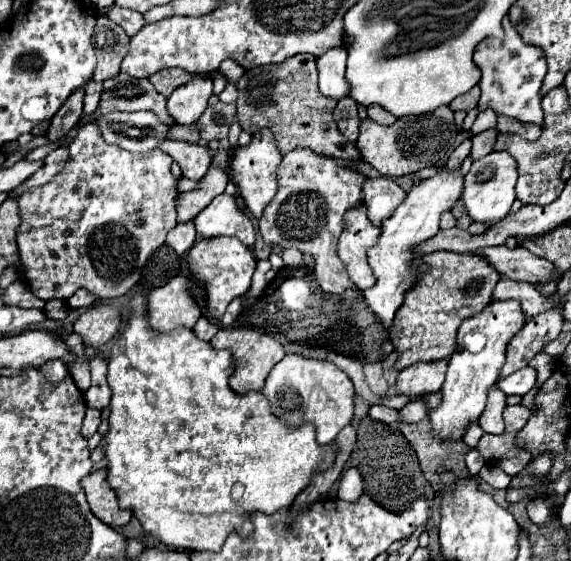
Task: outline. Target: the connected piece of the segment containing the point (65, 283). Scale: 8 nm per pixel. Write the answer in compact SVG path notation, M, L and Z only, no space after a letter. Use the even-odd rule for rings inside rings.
M93 121L93 123L87 123L83 127L79 127L77 135L73 137L73 141L69 143L69 161L65 163L65 167L45 185L39 185L39 187L33 187L29 191L25 191L21 197L19 197L19 209L21 209L21 227L17 229L17 245L19 245L19 259L21 259L21 277L23 281L29 285L29 289L33 291L35 297L43 299L43 301L49 301L49 299L61 299L61 301L67 301L79 287L85 287L89 289L97 299L111 299L111 297L121 297L125 295L141 277L141 269L143 265L147 263L147 259L151 257L151 253L155 249L159 249L163 243L165 243L165 235L177 225L175 221L175 203L177 203L177 179L171 175L171 157L157 149L149 155L141 155L141 153L131 153L131 151L125 151L121 147L115 147L115 145L109 145L105 143L101 131L99 131L99 125Z

